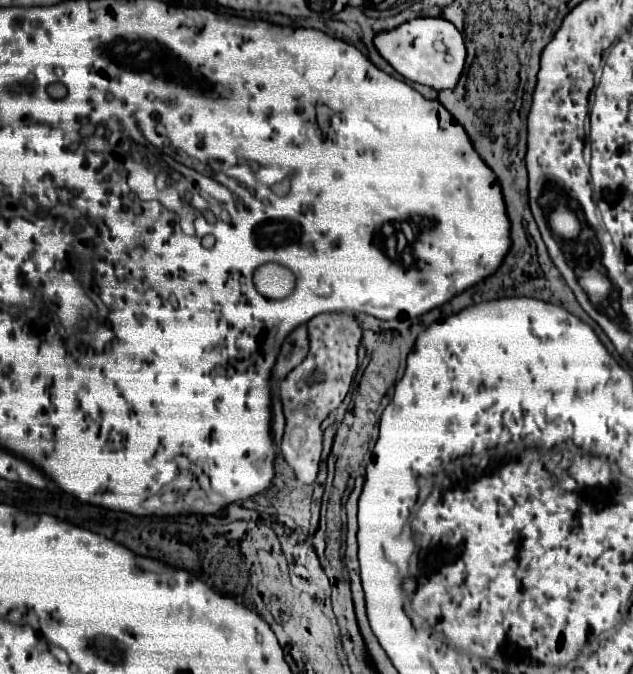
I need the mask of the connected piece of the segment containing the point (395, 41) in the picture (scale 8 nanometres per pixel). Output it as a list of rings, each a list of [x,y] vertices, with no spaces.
[[[416,18],[416,20],[408,20],[406,24],[390,30],[390,32],[380,32],[374,38],[374,44],[380,50],[380,54],[392,64],[392,68],[398,74],[402,74],[410,82],[418,82],[418,84],[430,86],[434,90],[456,88],[458,82],[460,82],[460,76],[464,72],[464,64],[466,64],[464,36],[462,36],[462,32],[456,26],[452,26],[452,22],[448,22],[444,18]]]

